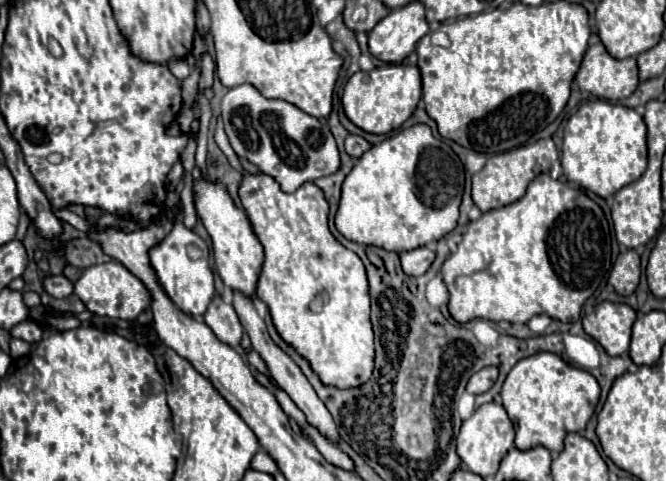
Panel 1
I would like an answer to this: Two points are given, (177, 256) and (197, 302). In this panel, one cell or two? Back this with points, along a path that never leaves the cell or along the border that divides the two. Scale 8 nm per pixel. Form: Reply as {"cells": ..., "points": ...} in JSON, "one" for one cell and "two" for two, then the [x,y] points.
{"cells":"one","points":[[200,300]]}

